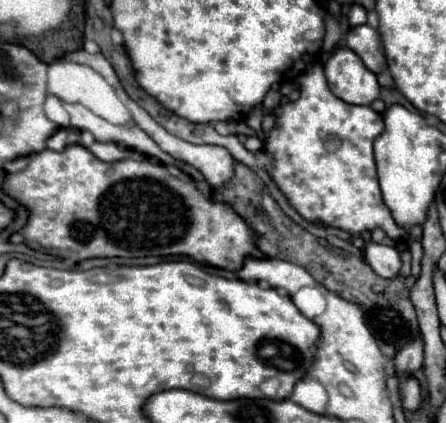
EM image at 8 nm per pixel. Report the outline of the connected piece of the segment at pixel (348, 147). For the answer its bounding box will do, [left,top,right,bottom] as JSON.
[261,62,409,240]

